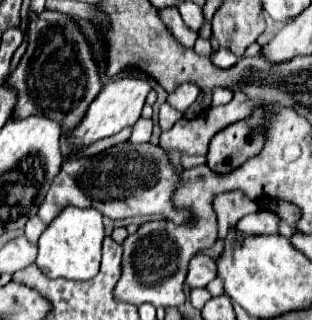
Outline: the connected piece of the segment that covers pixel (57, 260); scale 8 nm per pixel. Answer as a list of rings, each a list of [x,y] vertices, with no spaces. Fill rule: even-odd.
[[[67,207],[61,209],[61,213],[47,225],[47,229],[39,237],[39,253],[37,253],[37,267],[47,277],[65,277],[75,281],[93,279],[99,271],[101,263],[101,241],[105,237],[103,231],[103,219],[97,209],[79,209],[79,207]]]

